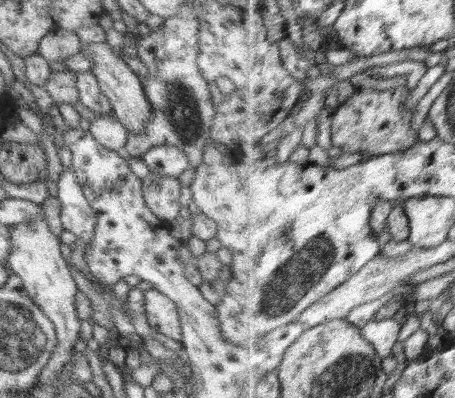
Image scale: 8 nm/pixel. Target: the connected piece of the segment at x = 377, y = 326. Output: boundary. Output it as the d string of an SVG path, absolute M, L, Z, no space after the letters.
M394 316L383 320L373 318L361 332L363 336L379 349L379 355L383 358L393 354L393 348L399 342L399 334L403 324L395 320Z

